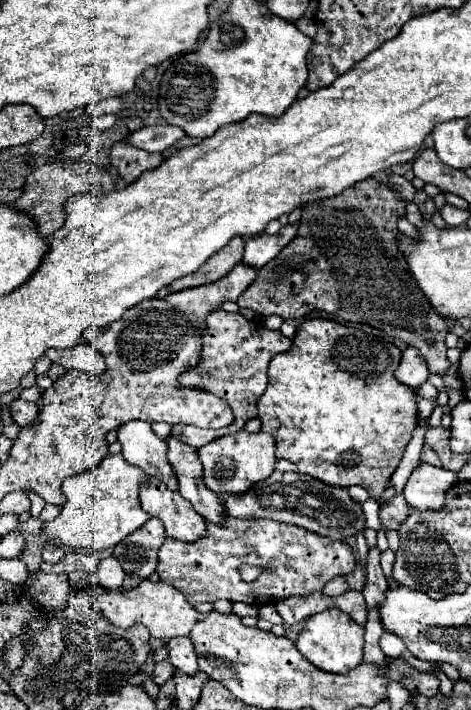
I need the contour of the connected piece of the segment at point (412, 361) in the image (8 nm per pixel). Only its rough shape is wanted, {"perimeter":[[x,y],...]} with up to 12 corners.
{"perimeter":[[415,346],[403,352],[395,376],[417,388],[427,380],[425,358]]}

